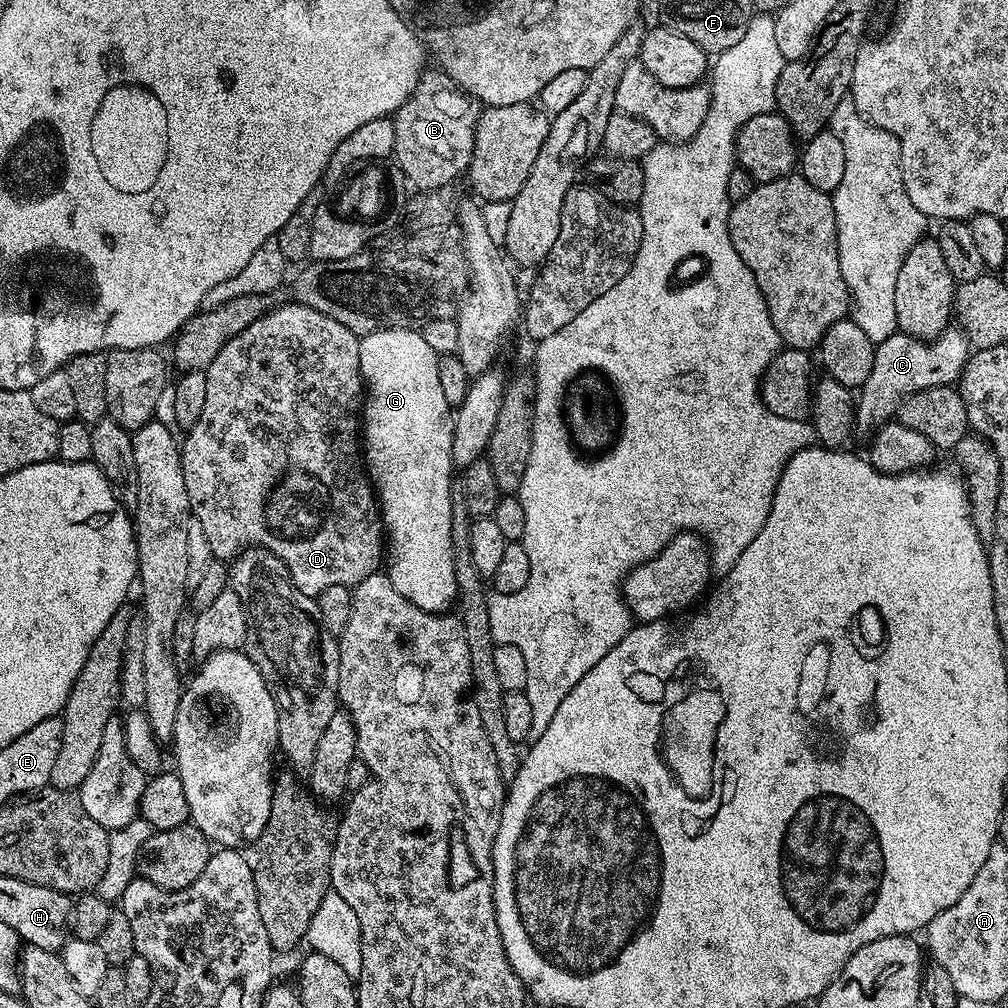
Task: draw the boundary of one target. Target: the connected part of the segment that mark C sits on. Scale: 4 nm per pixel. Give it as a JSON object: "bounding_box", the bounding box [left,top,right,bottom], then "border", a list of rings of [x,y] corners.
{"bounding_box":[859,326,970,422],"border":[[[947,326],[939,332],[939,335],[929,340],[908,336],[898,330],[881,344],[875,345],[874,370],[870,370],[870,378],[866,378],[863,389],[859,393],[859,407],[861,404],[876,419],[876,422],[880,422],[891,417],[888,416],[891,412],[893,415],[897,411],[901,400],[918,390],[943,384],[955,385],[964,375],[964,369],[967,368],[970,359],[970,351],[968,352],[970,336],[963,327],[961,328]]]}

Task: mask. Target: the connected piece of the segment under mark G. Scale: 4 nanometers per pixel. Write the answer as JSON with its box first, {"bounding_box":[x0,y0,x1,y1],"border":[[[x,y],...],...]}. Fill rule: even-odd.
{"bounding_box":[360,328,458,614],"border":[[[383,328],[371,332],[360,342],[360,375],[366,385],[366,399],[362,404],[362,460],[366,465],[366,475],[374,489],[378,501],[378,512],[382,517],[383,527],[386,529],[386,575],[388,583],[392,585],[402,598],[409,601],[413,608],[420,609],[425,614],[444,612],[455,605],[458,600],[458,589],[455,576],[454,547],[452,548],[452,489],[454,487],[454,465],[452,462],[452,422],[453,413],[442,394],[442,382],[438,382],[438,353],[430,346],[426,346],[426,338],[419,331],[411,328]]]}

